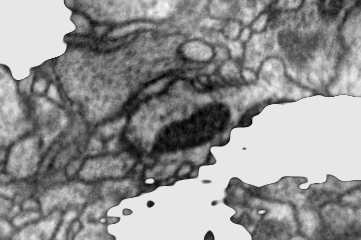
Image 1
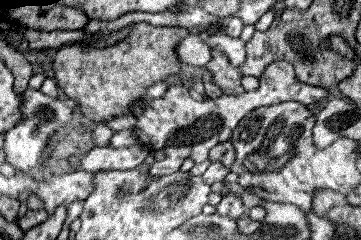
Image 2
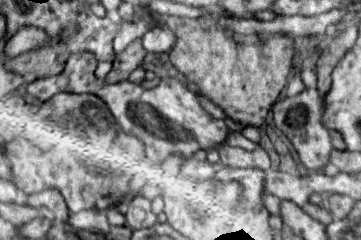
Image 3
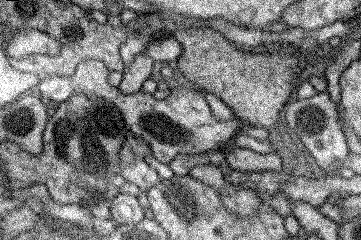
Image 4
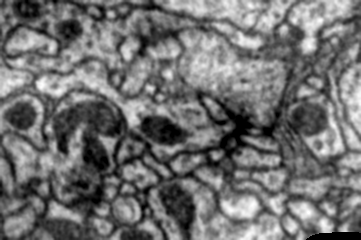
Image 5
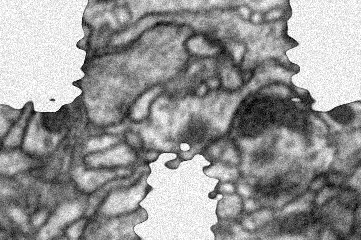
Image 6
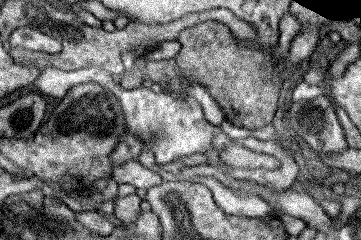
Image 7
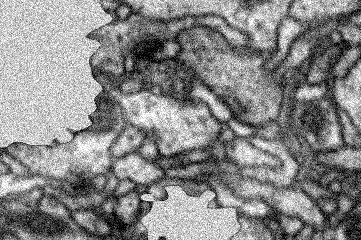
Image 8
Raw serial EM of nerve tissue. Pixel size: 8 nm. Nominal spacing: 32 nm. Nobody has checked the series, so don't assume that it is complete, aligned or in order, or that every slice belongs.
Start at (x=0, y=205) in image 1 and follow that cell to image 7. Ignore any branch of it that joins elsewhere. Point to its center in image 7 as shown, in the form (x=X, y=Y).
(x=350, y=205)

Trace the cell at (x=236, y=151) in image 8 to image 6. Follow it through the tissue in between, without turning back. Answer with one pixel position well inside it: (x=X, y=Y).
(x=122, y=155)

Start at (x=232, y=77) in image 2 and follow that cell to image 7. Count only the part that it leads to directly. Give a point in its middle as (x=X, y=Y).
(x=134, y=79)

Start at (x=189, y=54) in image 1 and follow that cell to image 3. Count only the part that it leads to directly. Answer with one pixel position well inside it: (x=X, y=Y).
(x=159, y=40)

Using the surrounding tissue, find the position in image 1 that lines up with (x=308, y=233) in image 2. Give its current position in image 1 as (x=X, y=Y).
(x=300, y=228)

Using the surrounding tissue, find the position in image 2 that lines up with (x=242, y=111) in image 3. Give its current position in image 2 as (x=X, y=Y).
(x=108, y=107)

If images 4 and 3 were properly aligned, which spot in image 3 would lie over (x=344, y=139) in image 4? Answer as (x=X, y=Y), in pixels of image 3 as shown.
(x=327, y=134)

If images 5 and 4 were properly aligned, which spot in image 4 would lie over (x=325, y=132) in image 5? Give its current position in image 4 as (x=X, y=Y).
(x=326, y=133)

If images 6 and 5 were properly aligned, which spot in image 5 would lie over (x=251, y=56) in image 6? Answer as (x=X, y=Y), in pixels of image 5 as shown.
(x=113, y=57)

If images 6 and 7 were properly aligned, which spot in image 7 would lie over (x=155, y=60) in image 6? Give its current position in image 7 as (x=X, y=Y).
(x=207, y=60)

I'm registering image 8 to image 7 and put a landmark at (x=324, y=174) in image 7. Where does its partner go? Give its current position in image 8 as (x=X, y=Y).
(x=321, y=173)

